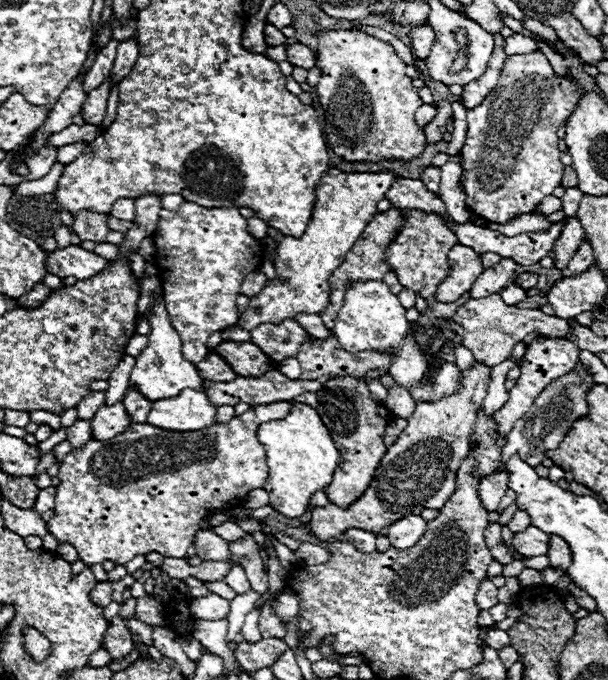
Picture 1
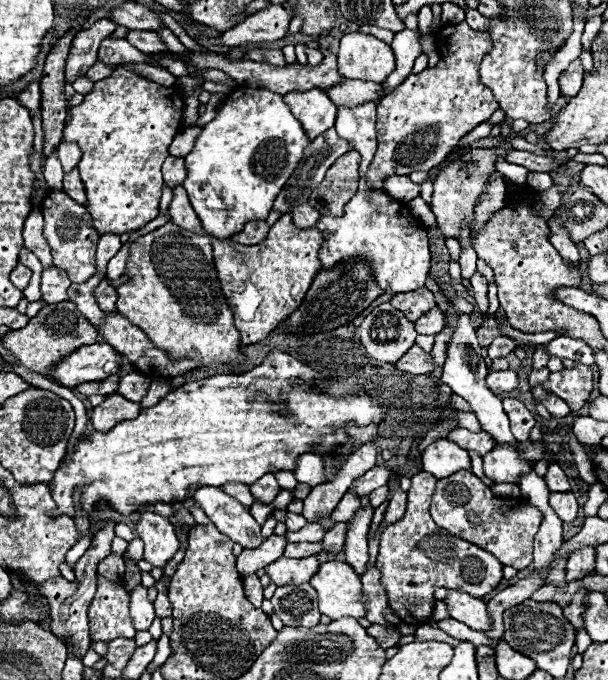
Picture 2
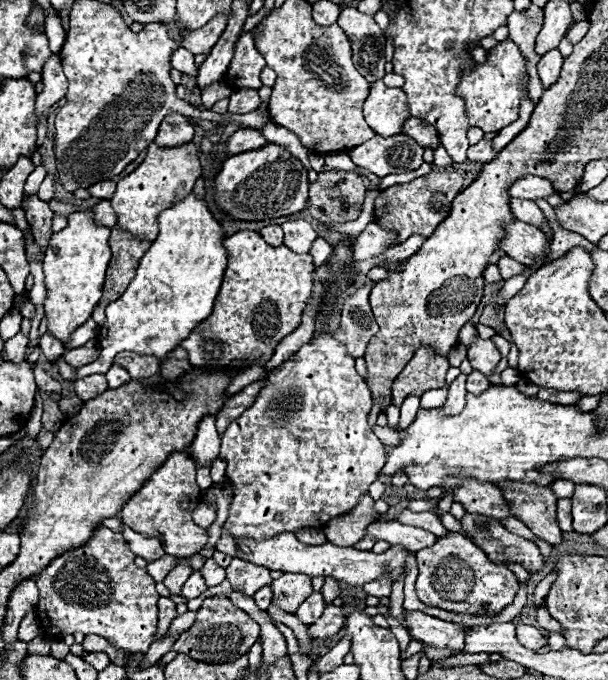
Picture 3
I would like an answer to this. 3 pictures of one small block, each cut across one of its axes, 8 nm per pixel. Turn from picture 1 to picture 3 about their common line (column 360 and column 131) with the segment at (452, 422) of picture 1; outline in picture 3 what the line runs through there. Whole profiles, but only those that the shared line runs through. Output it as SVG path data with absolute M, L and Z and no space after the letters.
M172 452L158 472L154 472L146 484L122 506L122 522L146 538L158 538L166 554L186 558L200 552L208 542L208 530L202 530L192 522L192 510L200 502L200 492L202 490L196 484L196 468L192 458L186 452Z

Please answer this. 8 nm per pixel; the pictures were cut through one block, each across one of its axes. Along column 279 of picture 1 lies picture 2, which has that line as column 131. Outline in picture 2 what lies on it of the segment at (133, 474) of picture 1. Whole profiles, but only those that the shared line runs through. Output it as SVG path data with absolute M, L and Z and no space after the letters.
M110 394L110 398L106 398L100 406L94 406L94 410L90 412L90 420L96 430L106 432L112 430L114 424L122 420L132 420L138 414L140 414L140 404L134 404L122 398L120 394Z

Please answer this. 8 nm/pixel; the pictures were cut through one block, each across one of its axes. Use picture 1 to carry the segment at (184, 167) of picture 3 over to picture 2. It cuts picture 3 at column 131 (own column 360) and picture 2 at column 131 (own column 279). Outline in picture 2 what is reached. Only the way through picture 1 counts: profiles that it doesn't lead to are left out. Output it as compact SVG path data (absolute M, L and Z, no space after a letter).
M172 222L156 228L154 232L140 236L130 246L130 258L126 264L128 282L118 286L116 310L140 330L146 332L150 342L164 350L172 360L194 360L196 368L216 368L216 366L240 366L246 356L242 354L240 332L234 328L232 310L222 294L214 260L210 236L198 236L194 232L182 230Z

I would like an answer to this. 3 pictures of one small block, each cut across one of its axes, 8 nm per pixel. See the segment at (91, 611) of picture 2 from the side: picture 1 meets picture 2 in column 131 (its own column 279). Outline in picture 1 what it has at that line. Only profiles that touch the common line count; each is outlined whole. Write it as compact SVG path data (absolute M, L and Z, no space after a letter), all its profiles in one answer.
M266 604L260 610L260 618L258 618L258 628L262 638L284 638L286 636L286 626L280 620L280 616L272 610L270 604Z

